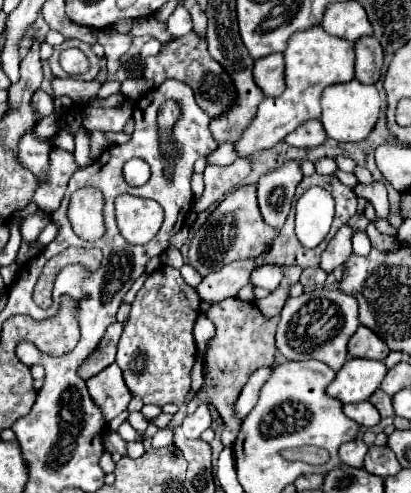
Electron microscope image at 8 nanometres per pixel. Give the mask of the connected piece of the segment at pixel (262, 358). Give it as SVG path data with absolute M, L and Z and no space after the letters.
M224 299L220 303L214 303L206 317L216 325L216 335L208 341L208 349L204 355L204 383L188 403L188 413L194 413L198 405L214 405L226 425L222 433L222 443L224 447L232 447L240 429L240 421L234 419L234 401L238 399L244 383L256 369L270 367L274 363L274 335L278 327L278 317L264 317L254 303L240 299Z

